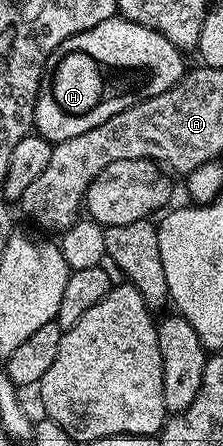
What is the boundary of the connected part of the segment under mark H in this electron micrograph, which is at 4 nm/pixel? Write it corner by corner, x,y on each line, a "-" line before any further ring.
122,16
105,20
77,36
69,36
43,66
43,79
35,101
34,133
52,144
64,142
73,136
81,136
81,132
89,132
89,128
97,128
97,124
105,124
109,116
117,116
117,112
125,112
125,108
133,104
169,92
169,88
184,76
183,58
184,51
175,46
173,40

